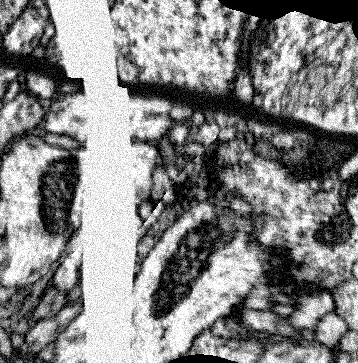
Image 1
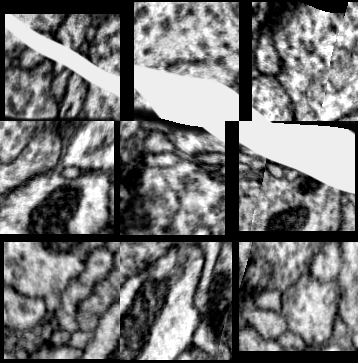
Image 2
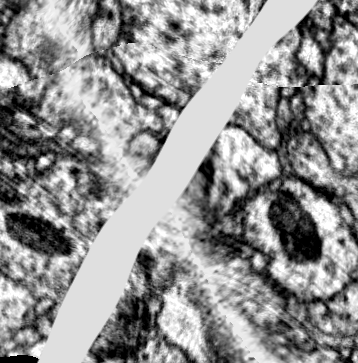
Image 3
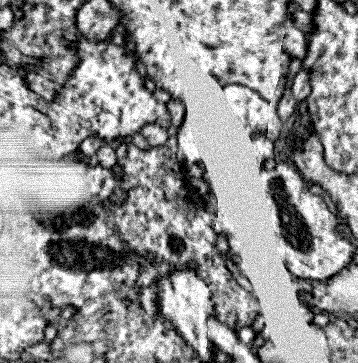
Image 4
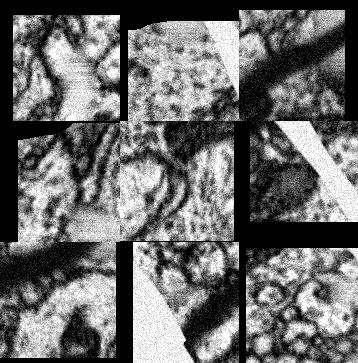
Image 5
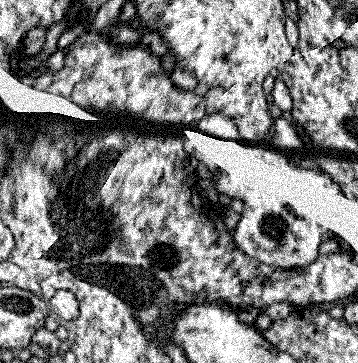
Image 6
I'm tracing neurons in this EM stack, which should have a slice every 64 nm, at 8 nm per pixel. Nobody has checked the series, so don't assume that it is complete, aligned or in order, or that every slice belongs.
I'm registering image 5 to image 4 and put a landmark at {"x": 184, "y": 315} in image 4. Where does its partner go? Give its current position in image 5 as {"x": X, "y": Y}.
{"x": 157, "y": 197}

